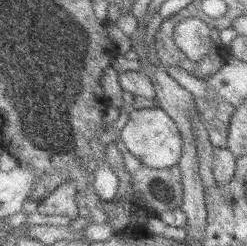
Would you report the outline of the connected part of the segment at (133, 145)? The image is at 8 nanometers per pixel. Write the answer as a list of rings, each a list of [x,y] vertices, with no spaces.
[[[146,106],[142,110],[129,108],[129,120],[121,129],[119,139],[138,160],[153,169],[177,166],[182,154],[182,137],[176,123],[159,107]]]

